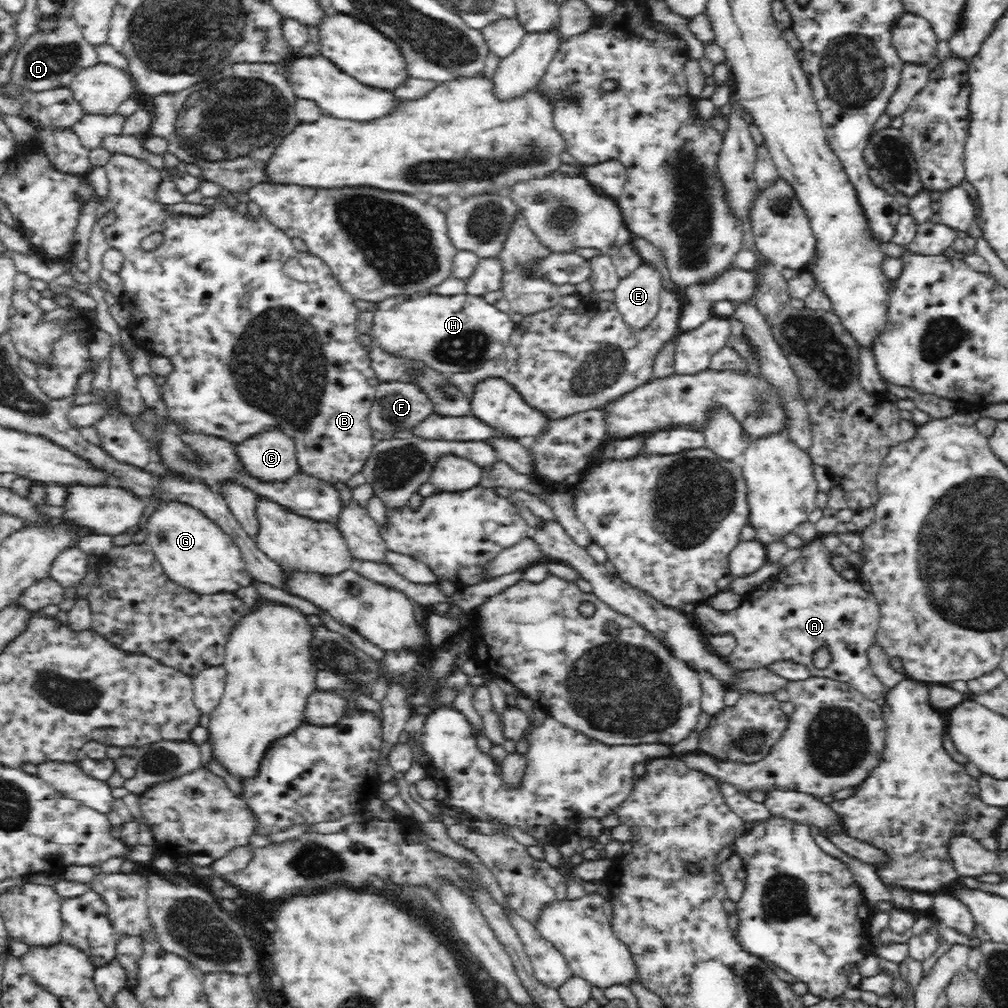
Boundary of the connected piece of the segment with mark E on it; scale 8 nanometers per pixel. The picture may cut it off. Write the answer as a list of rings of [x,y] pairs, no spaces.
[[[645,263],[618,282],[613,301],[629,330],[650,326],[661,306],[663,289],[659,271]]]

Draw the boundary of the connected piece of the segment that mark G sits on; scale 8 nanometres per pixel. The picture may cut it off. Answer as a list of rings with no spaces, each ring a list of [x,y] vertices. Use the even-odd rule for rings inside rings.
[[[176,501],[161,502],[148,517],[144,531],[148,533],[147,540],[165,574],[177,585],[192,592],[233,593],[236,589],[250,585],[253,580],[234,539],[190,505]]]

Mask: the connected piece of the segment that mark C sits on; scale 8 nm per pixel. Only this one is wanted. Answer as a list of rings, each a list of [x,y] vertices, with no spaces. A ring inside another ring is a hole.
[[[271,431],[234,444],[242,470],[260,482],[284,482],[301,472],[292,438]]]

